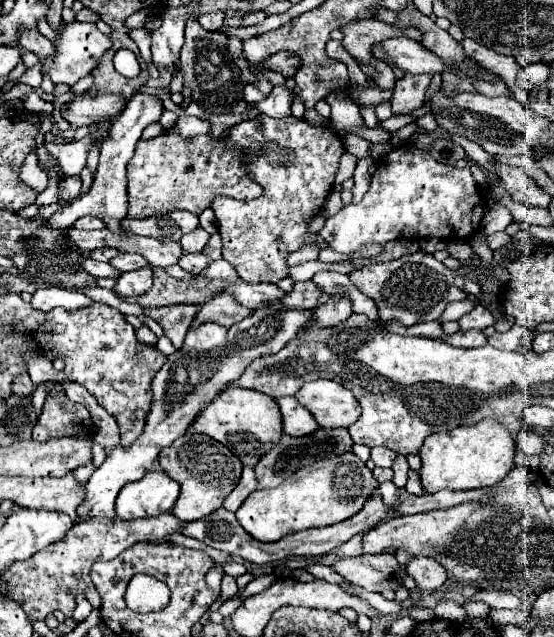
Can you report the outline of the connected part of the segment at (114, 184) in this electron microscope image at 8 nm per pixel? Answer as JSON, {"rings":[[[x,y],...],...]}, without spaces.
{"rings":[[[145,93],[135,95],[131,99],[131,103],[123,109],[123,113],[113,121],[111,131],[109,131],[109,139],[101,143],[99,167],[95,171],[95,181],[93,181],[91,189],[83,197],[75,199],[73,203],[69,203],[63,209],[59,209],[57,213],[53,213],[45,221],[45,225],[51,225],[51,229],[69,229],[69,227],[73,227],[73,223],[79,217],[91,215],[91,217],[99,217],[105,223],[105,227],[111,229],[113,233],[117,233],[117,231],[127,233],[119,225],[119,221],[123,221],[123,217],[127,217],[127,177],[125,177],[125,167],[127,167],[129,159],[135,153],[135,145],[141,139],[141,131],[149,123],[159,121],[161,111],[163,111],[163,105],[161,105],[159,97],[151,97],[151,95],[145,95]]]}

